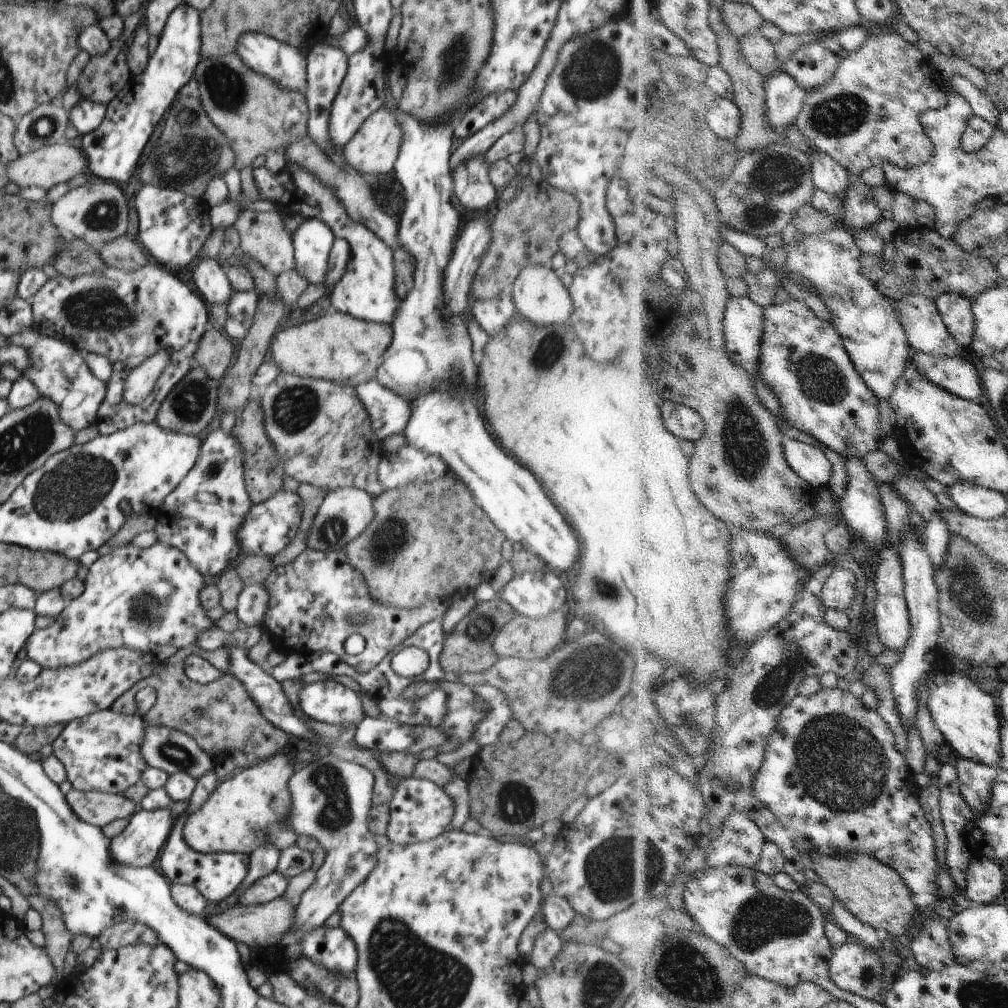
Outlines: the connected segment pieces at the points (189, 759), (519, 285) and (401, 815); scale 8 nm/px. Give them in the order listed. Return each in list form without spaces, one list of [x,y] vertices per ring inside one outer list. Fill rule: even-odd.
[[[146,725],[145,735],[141,744],[141,753],[148,763],[148,767],[167,772],[169,775],[176,773],[186,773],[196,780],[201,779],[205,774],[214,772],[216,762],[214,762],[206,751],[194,742],[190,735],[168,727]]]
[[[546,265],[525,266],[512,284],[511,296],[516,312],[526,314],[530,320],[540,324],[562,324],[569,322],[573,311],[573,302],[569,289],[560,281],[560,272]]]
[[[410,776],[396,782],[395,793],[389,802],[390,820],[386,835],[391,843],[411,845],[436,838],[450,827],[455,806],[453,800],[432,781]]]

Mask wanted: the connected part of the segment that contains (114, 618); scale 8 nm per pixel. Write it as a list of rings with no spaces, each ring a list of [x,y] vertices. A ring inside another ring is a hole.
[[[158,540],[152,546],[143,549],[132,543],[119,546],[116,550],[99,557],[89,567],[83,581],[85,589],[82,594],[66,603],[54,623],[44,629],[34,629],[25,642],[26,658],[39,664],[42,669],[65,669],[79,665],[97,652],[106,649],[125,647],[153,655],[158,646],[174,646],[174,650],[184,650],[196,643],[200,634],[215,626],[199,599],[200,591],[205,585],[202,577],[189,558],[175,546],[165,545]],[[168,622],[176,622],[178,626],[176,634],[160,628],[162,624]]]

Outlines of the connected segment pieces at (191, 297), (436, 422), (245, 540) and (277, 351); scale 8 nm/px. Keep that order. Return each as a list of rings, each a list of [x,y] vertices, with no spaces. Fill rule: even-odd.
[[[152,260],[137,271],[128,272],[107,266],[100,275],[82,275],[75,279],[58,275],[47,279],[46,284],[36,292],[30,303],[33,310],[34,330],[39,335],[61,339],[69,342],[76,349],[101,354],[111,362],[113,371],[106,382],[107,393],[95,420],[100,435],[109,435],[136,423],[154,423],[166,395],[192,369],[199,342],[209,328],[204,300],[198,298],[176,275]],[[162,349],[168,349],[171,355],[168,366],[157,378],[152,392],[141,403],[128,404],[123,397],[127,376]]]
[[[436,390],[421,395],[416,402],[410,401],[410,404],[410,420],[403,430],[407,442],[427,453],[438,454],[447,464],[449,472],[452,472],[456,478],[462,479],[476,500],[476,504],[505,534],[506,539],[513,543],[521,542],[523,548],[541,558],[546,569],[560,570],[562,577],[564,572],[575,570],[580,556],[580,543],[575,530],[564,515],[556,510],[550,498],[544,494],[538,480],[524,466],[520,466],[516,460],[504,454],[504,450],[492,440],[490,432],[486,432],[480,412],[476,410],[476,404],[470,400],[470,394],[466,394],[466,390],[458,390],[458,394],[446,394],[446,390]]]
[[[278,490],[264,502],[252,504],[243,518],[237,537],[242,556],[264,555],[273,558],[296,536],[302,520],[303,500],[297,492]]]
[[[340,311],[334,314],[323,312],[316,320],[278,332],[271,342],[269,358],[281,371],[340,382],[356,388],[374,380],[392,339],[393,328],[389,324],[365,321]]]

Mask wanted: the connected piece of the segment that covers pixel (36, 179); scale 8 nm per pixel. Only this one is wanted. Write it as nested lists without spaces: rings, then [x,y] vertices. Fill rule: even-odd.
[[[60,140],[56,144],[46,145],[38,150],[25,155],[20,155],[13,160],[7,168],[9,180],[15,182],[20,188],[30,188],[30,186],[41,186],[48,191],[52,186],[60,182],[68,182],[74,176],[85,172],[89,166],[84,152],[78,150],[76,146],[70,144],[69,140]]]

